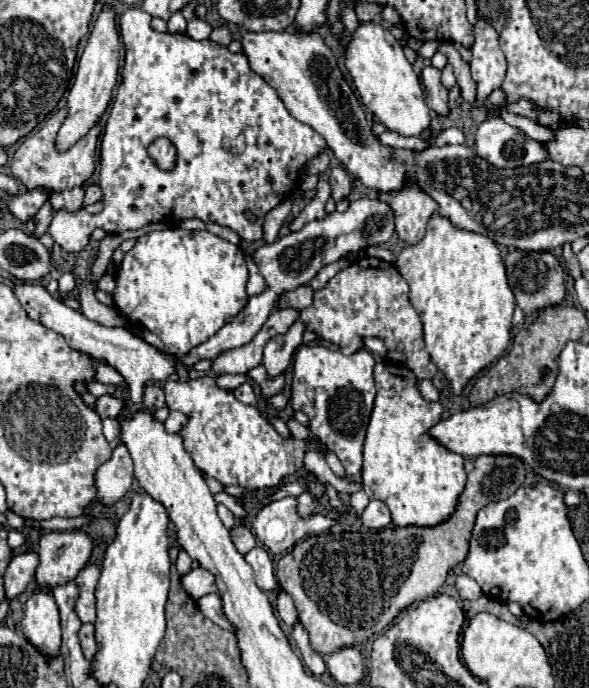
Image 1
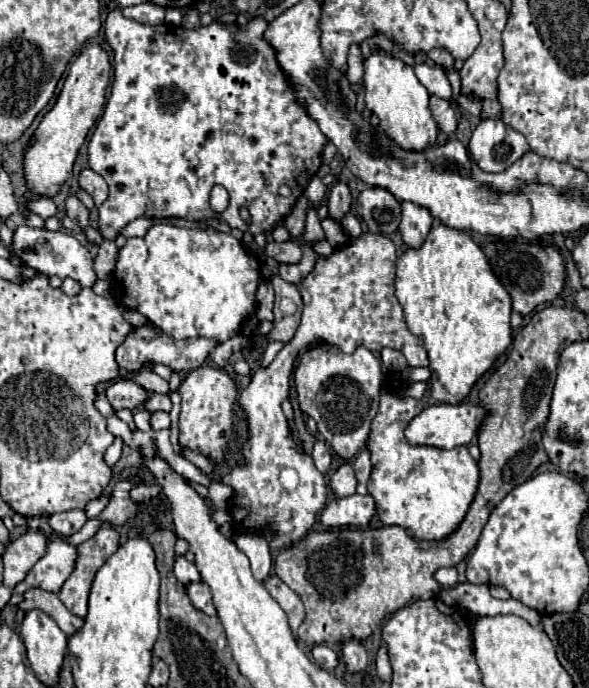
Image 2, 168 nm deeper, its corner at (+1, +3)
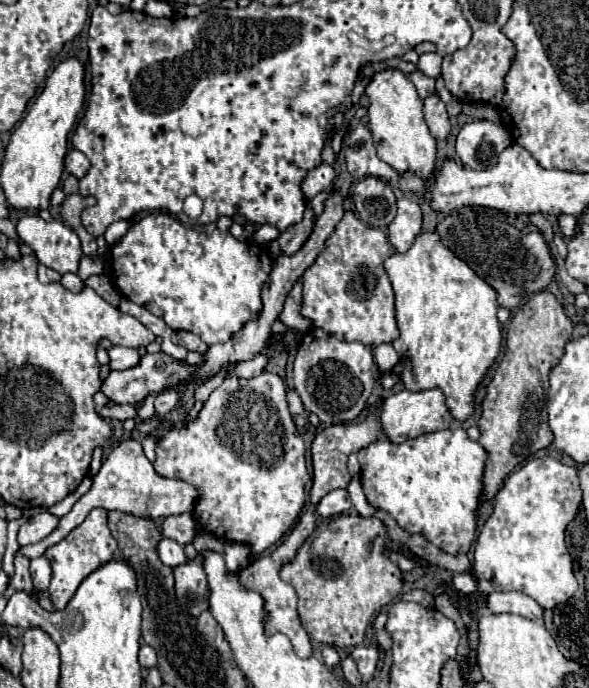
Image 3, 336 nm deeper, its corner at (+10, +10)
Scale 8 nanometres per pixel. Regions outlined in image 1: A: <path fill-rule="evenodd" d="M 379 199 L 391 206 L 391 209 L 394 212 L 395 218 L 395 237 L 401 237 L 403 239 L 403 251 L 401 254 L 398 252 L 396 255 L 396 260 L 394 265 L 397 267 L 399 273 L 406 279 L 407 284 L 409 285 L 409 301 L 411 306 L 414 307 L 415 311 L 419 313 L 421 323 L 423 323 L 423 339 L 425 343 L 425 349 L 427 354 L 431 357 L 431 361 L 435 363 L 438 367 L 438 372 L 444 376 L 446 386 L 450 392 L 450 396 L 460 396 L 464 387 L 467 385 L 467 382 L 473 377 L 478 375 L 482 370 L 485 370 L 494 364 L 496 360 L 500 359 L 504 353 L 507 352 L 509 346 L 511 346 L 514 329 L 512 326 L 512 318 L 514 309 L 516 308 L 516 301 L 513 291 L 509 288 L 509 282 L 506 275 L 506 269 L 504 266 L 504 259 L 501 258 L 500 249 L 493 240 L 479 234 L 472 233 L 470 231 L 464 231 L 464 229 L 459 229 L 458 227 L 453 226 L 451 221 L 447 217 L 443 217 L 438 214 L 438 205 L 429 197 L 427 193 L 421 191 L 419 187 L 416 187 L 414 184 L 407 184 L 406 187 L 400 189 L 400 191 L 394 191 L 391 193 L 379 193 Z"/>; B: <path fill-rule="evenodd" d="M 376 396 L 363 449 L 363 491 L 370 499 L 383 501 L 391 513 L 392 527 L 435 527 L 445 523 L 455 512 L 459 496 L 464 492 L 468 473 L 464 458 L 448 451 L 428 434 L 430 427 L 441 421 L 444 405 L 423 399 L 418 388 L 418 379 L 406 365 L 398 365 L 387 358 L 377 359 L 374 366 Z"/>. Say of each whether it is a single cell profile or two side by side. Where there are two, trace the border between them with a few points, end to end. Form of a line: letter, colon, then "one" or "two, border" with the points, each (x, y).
A: two, border (437, 212), (428, 219), (425, 233), (416, 243), (403, 245)
B: one

